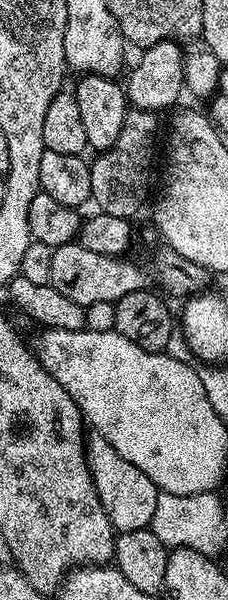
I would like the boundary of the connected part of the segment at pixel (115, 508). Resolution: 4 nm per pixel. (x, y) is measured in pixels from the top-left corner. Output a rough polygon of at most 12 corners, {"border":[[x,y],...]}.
{"border":[[98,434],[87,465],[116,533],[150,525],[160,490]]}

